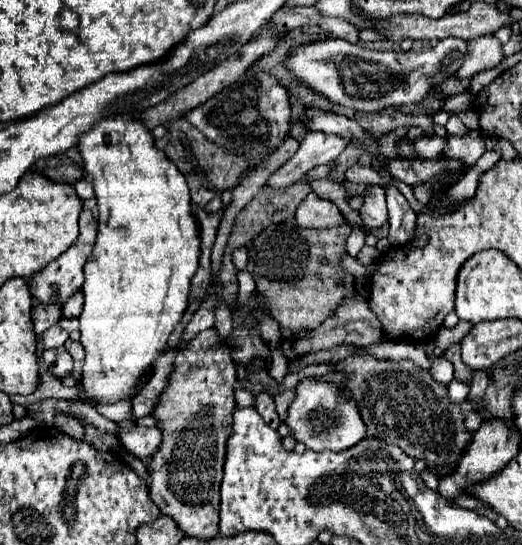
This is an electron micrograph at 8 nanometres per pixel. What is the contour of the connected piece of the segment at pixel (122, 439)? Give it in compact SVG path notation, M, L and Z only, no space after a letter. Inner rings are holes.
M133 424L127 428L119 426L115 436L125 450L129 450L133 456L141 458L143 462L149 462L149 458L161 444L159 428L147 428L141 424Z

